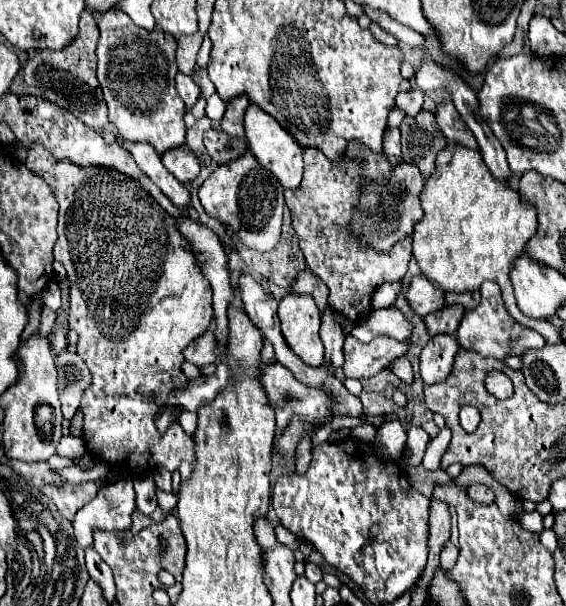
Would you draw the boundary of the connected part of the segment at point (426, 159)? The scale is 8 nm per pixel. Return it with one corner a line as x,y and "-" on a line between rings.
419,112
417,116
405,116
401,124
401,158
403,162
415,164
425,180
435,170
435,156
447,146
443,132
439,132
435,114

